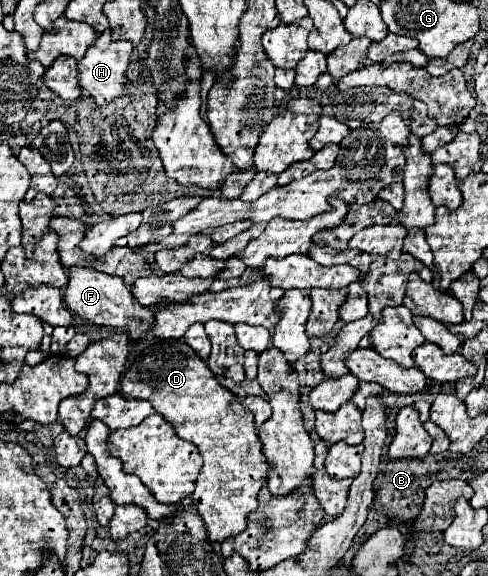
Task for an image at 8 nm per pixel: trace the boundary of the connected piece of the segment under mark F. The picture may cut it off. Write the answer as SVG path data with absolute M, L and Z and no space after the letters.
M76 267L68 269L68 285L64 289L64 301L72 313L82 317L88 323L94 321L118 321L120 329L126 329L132 339L144 337L154 319L154 311L142 307L130 293L130 289L124 285L124 281L116 275L106 275L96 269L88 267Z

